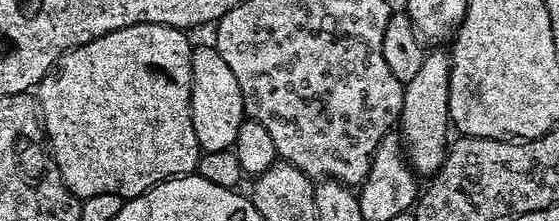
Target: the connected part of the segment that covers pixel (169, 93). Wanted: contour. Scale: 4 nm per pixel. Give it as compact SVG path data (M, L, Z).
M128 25L124 29L116 29L112 33L104 33L104 37L96 37L96 41L88 41L79 47L66 51L58 59L58 64L48 72L36 88L36 100L42 109L42 121L46 129L48 146L60 169L60 177L66 188L79 200L85 201L97 194L118 194L120 198L134 199L144 194L155 183L163 183L166 179L177 179L180 175L192 175L198 170L200 148L196 141L196 129L192 129L192 113L190 112L190 86L192 85L192 65L190 57L192 46L185 30L168 25Z

